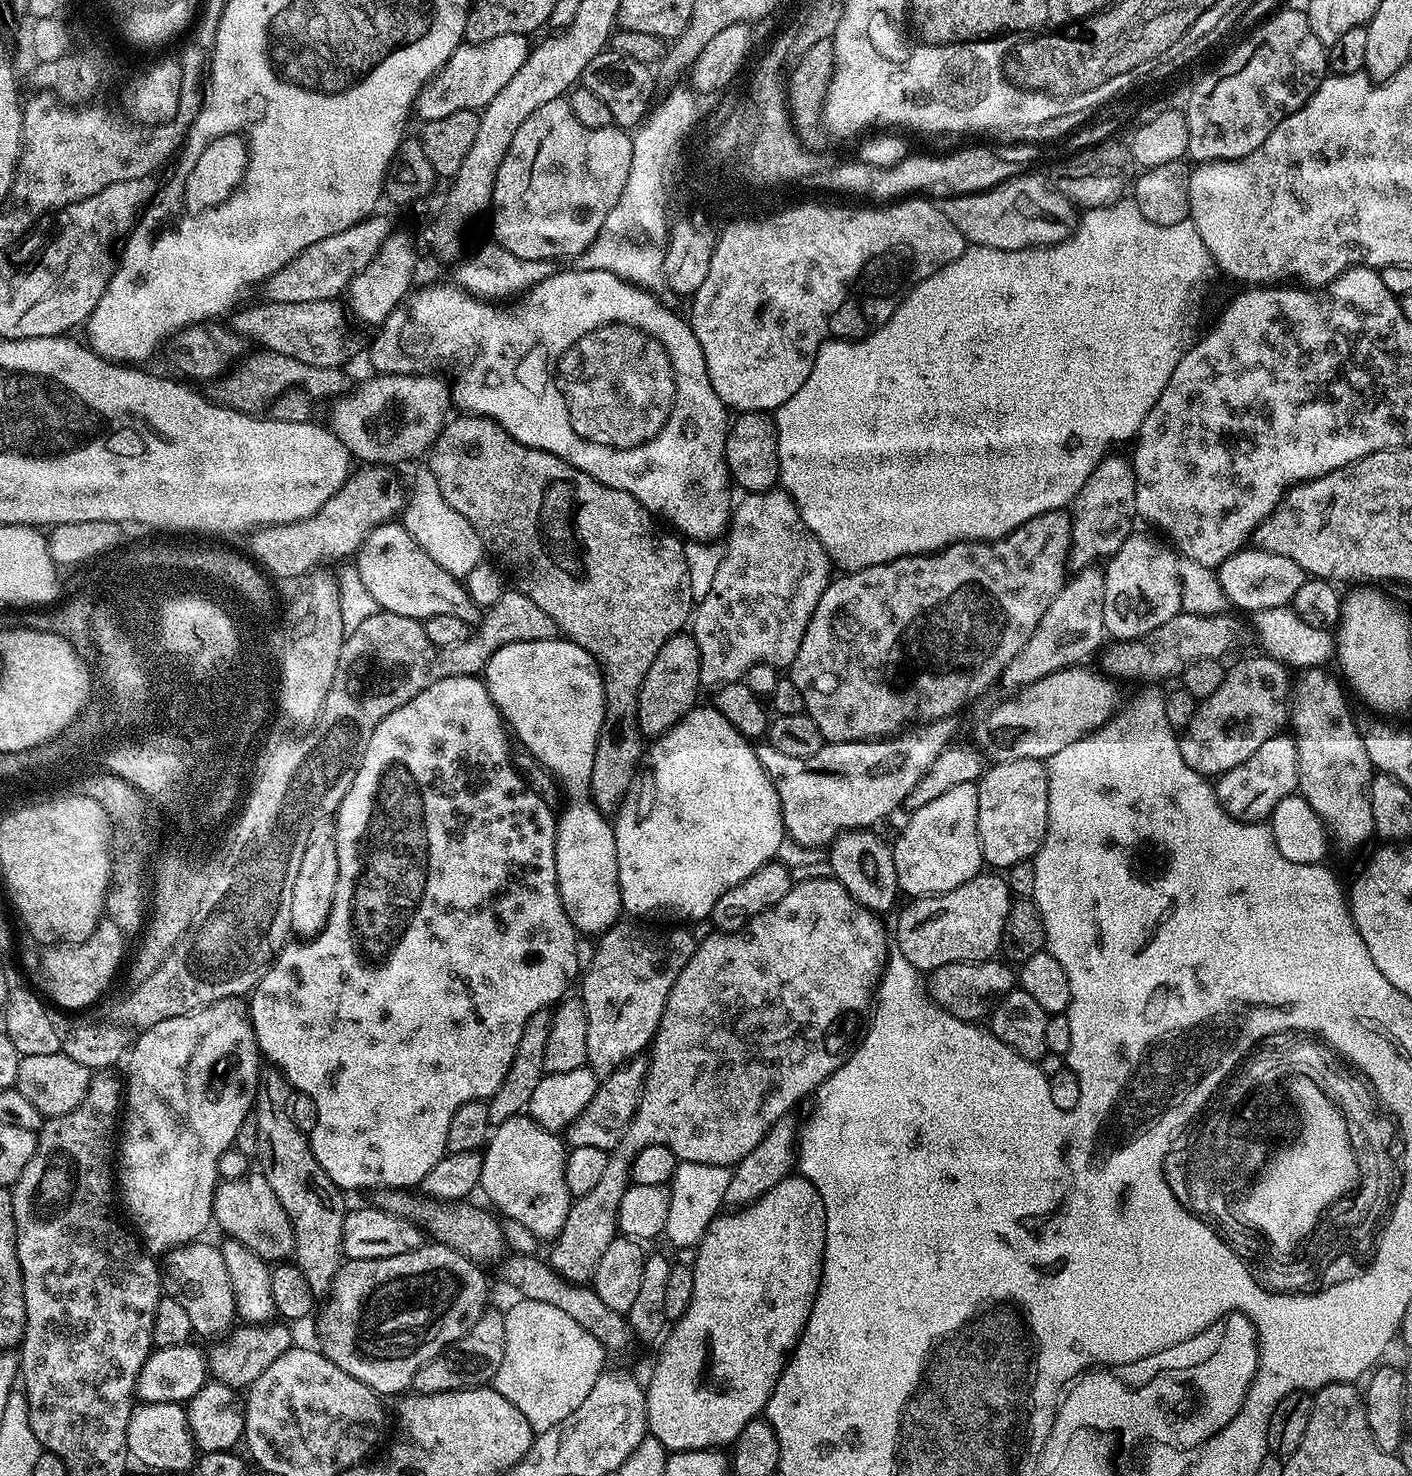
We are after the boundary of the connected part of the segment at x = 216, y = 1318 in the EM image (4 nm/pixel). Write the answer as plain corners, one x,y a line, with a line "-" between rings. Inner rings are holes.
204,1243
185,1244
171,1249
163,1257
162,1288
170,1298
174,1298
174,1302
179,1302
185,1308
192,1331
197,1337
216,1338
227,1333
237,1319
234,1286
230,1286
226,1258
222,1258
219,1247
215,1243

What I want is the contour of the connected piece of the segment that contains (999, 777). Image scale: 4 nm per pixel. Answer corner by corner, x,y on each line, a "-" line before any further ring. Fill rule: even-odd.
1014,758
993,763
981,775
976,789
983,863
993,864
996,870
1006,870
1023,860
1032,860
1046,838
1048,825
1048,770
1045,761

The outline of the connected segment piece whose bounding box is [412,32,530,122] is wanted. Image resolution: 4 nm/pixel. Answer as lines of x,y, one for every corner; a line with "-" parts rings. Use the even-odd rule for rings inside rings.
511,32
496,35
482,44
462,42
445,64
443,72
429,81
430,92
422,90
416,95
412,107
415,117
417,114
420,121
427,122
456,112
482,110
525,64
530,51
527,40
523,33

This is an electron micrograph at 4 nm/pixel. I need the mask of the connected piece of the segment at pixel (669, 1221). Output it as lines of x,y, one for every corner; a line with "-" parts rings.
698,1162
677,1163
676,1172
670,1181
670,1214
666,1217
663,1239
668,1239
676,1248
695,1249
710,1222
716,1219
721,1211
729,1175
729,1169
722,1166
710,1166

